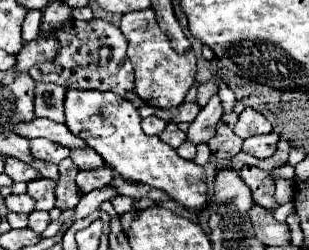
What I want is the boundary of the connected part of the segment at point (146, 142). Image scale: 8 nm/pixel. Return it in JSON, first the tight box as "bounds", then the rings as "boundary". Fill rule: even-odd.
{"bounds":[65,89,207,215],"boundary":[[[67,89],[65,93],[65,125],[77,137],[81,137],[91,149],[95,149],[117,175],[133,183],[145,183],[149,187],[165,191],[183,209],[199,215],[205,211],[207,197],[207,173],[193,161],[177,155],[173,147],[163,143],[159,137],[149,137],[141,129],[141,117],[131,101],[117,97],[107,91],[77,91]]]}

